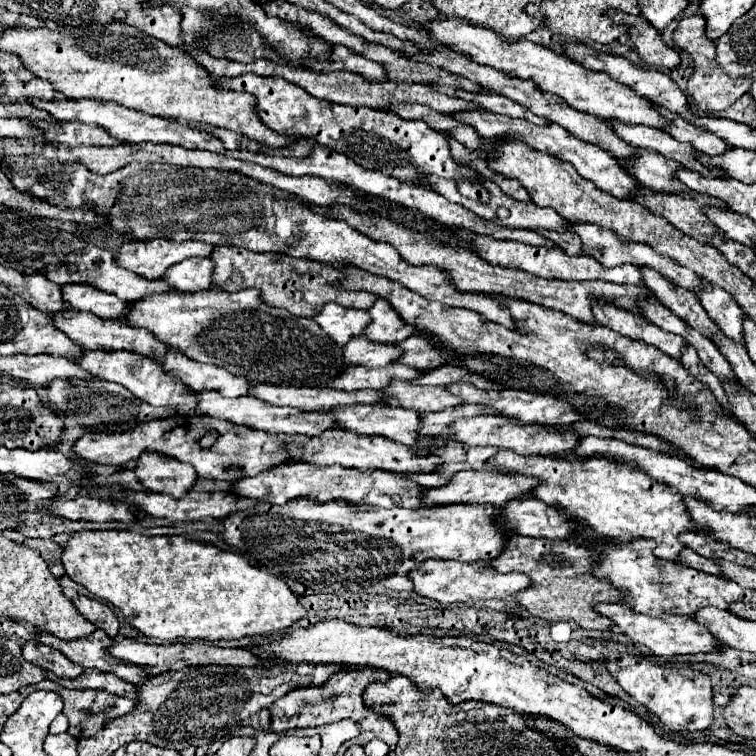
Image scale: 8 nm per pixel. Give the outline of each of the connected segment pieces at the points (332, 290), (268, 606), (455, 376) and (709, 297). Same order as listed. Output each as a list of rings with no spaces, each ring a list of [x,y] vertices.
[[[215,246],[209,256],[215,262],[213,270],[213,286],[237,292],[243,288],[261,290],[261,300],[269,306],[285,308],[295,316],[315,316],[327,302],[337,302],[345,308],[363,308],[367,310],[377,300],[375,294],[369,292],[345,292],[335,286],[335,280],[341,280],[343,274],[335,266],[313,262],[307,258],[289,258],[285,254],[271,252],[251,252],[237,246]]]
[[[95,530],[77,532],[63,550],[63,566],[71,580],[83,584],[95,598],[117,606],[123,616],[143,636],[171,642],[175,638],[191,640],[231,640],[243,636],[269,636],[287,630],[307,610],[289,586],[263,570],[251,566],[243,556],[223,552],[211,544],[193,542],[183,536],[141,536],[133,530]]]
[[[439,366],[433,370],[423,370],[421,376],[411,380],[413,384],[429,384],[429,386],[449,386],[453,382],[459,382],[467,370],[455,368],[455,366]]]
[[[705,282],[705,290],[699,294],[699,302],[707,310],[709,318],[721,328],[721,332],[729,340],[739,342],[739,344],[745,342],[745,338],[743,338],[745,314],[729,292]]]

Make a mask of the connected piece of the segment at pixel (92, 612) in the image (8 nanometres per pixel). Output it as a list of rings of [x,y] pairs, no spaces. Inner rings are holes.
[[[81,594],[73,596],[73,604],[75,604],[75,608],[77,608],[89,622],[93,622],[97,628],[105,630],[111,638],[117,636],[117,632],[119,632],[119,620],[117,620],[115,612],[113,612],[107,604],[99,602],[99,600],[95,600],[95,598],[81,596]]]

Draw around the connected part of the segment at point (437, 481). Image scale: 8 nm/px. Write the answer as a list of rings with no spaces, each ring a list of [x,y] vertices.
[[[405,474],[407,478],[413,478],[413,482],[421,486],[441,486],[445,480],[437,474]]]

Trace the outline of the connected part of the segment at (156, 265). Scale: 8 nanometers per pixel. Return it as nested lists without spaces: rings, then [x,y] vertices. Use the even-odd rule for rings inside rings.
[[[163,238],[133,240],[121,244],[115,262],[143,278],[157,280],[169,266],[191,256],[209,256],[211,250],[213,246],[207,242],[173,242]]]

